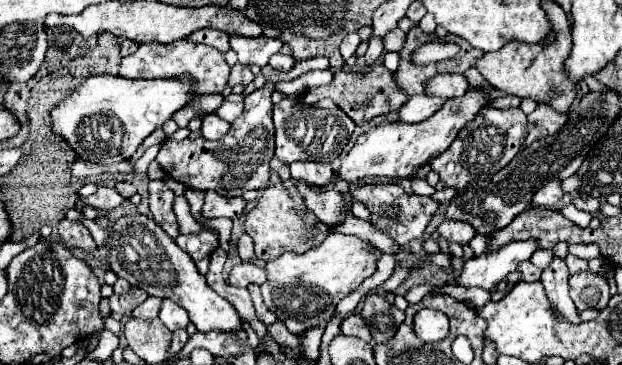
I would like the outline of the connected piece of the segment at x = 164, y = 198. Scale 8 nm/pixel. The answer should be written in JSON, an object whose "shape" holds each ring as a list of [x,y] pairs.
{"shape":[[[163,180],[149,182],[149,208],[151,216],[157,220],[157,224],[173,238],[179,236],[179,224],[173,212],[173,192],[167,188]]]}

